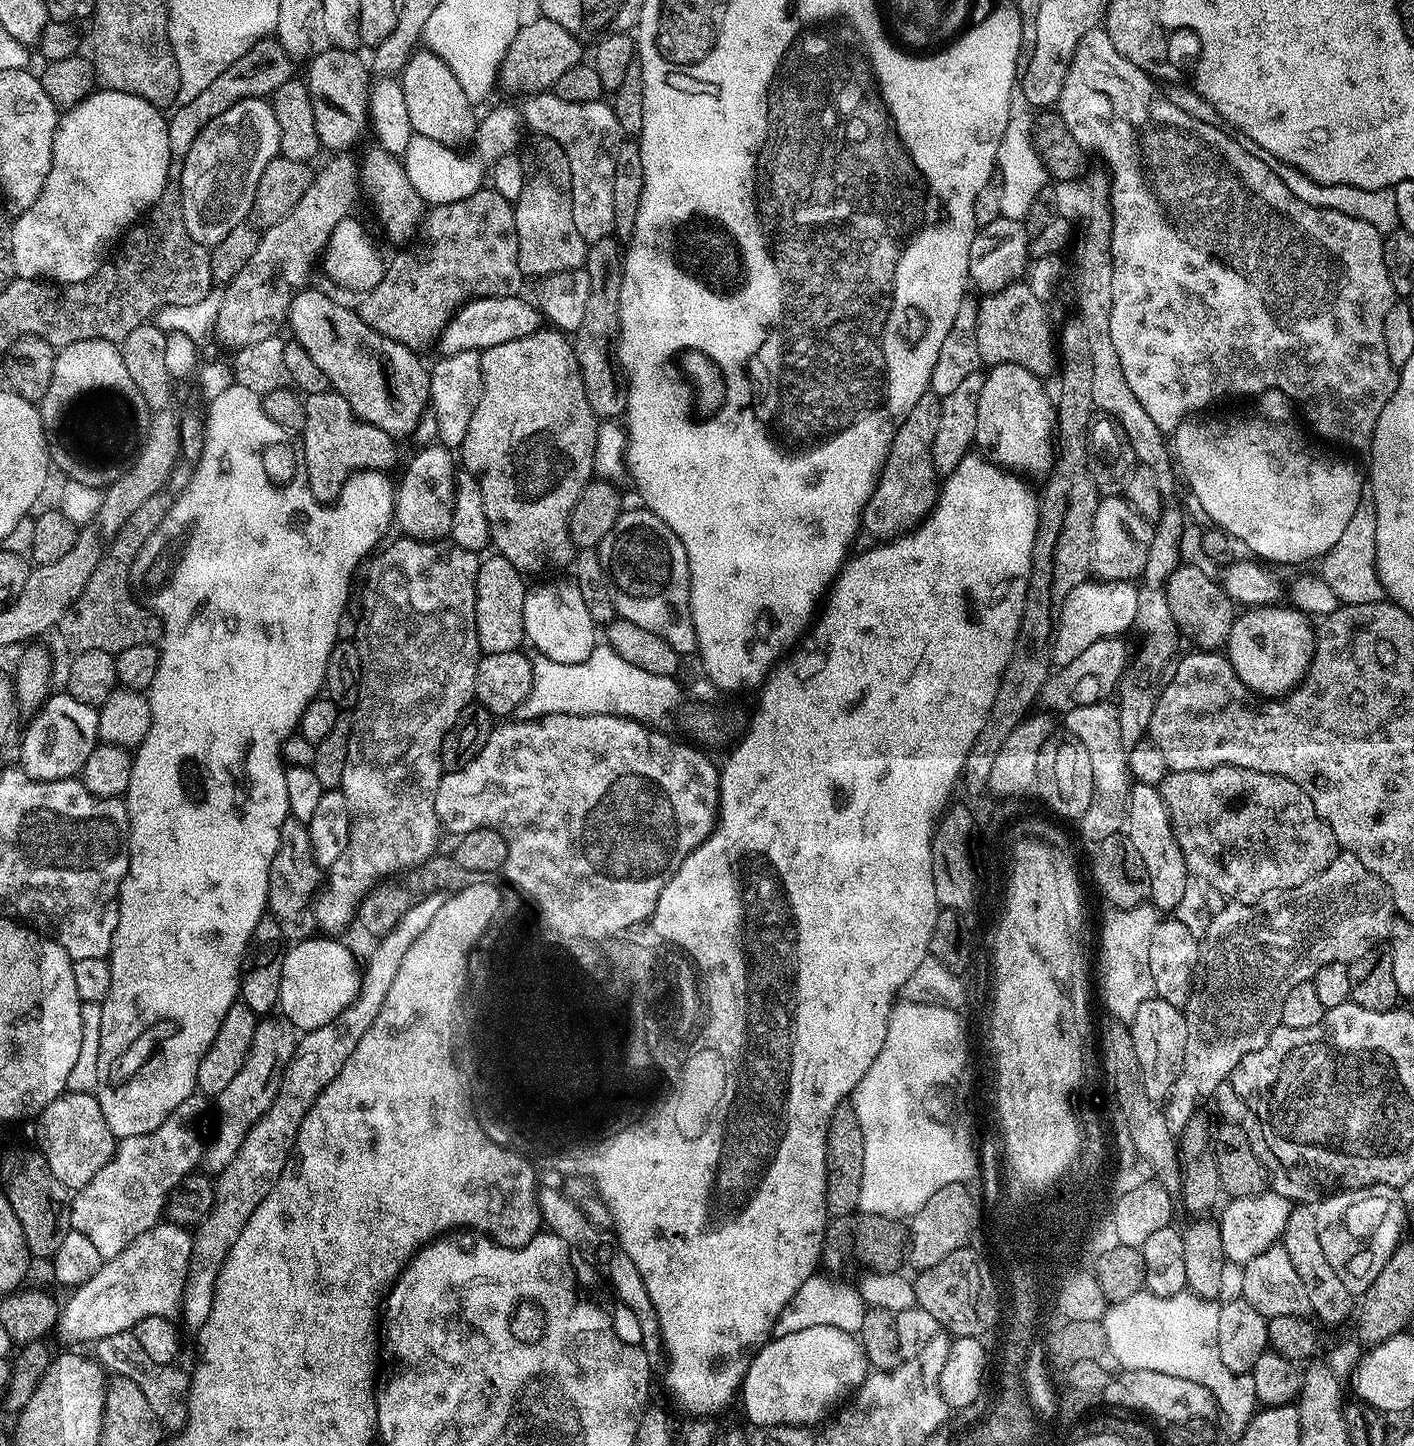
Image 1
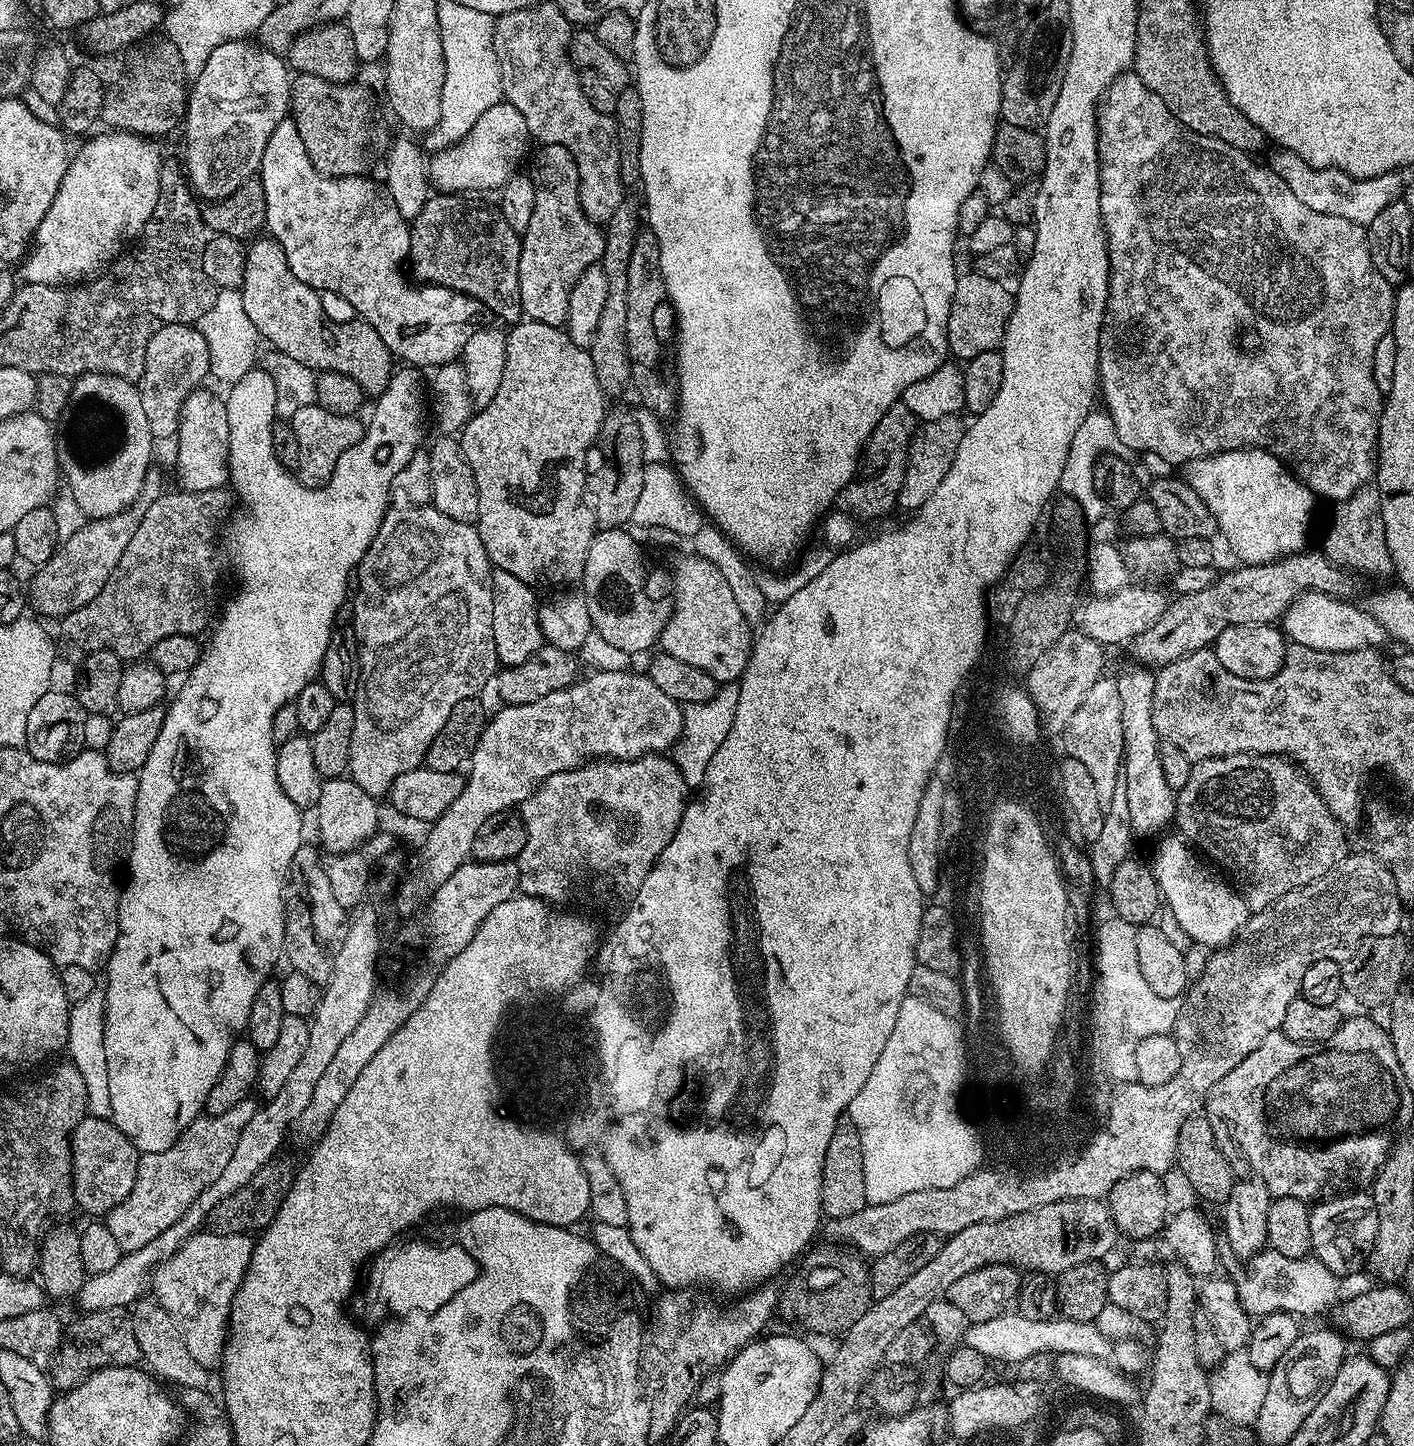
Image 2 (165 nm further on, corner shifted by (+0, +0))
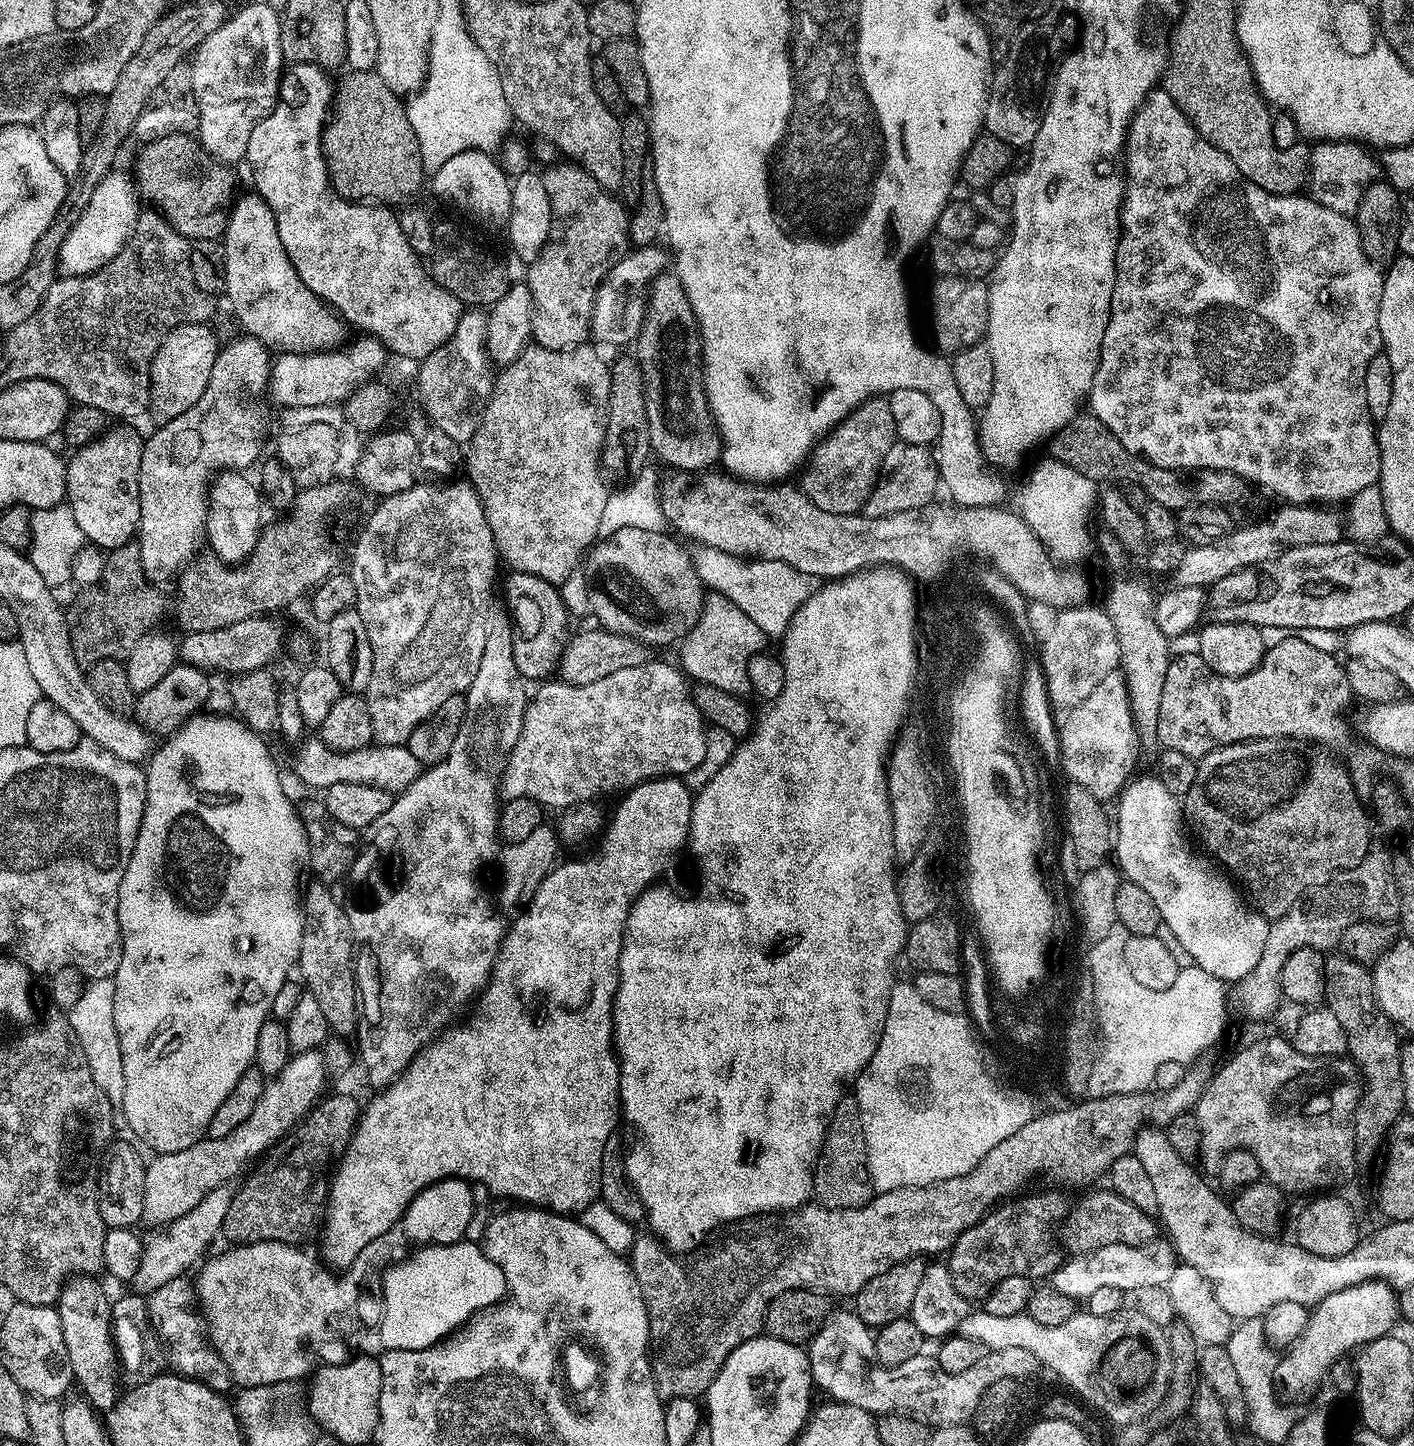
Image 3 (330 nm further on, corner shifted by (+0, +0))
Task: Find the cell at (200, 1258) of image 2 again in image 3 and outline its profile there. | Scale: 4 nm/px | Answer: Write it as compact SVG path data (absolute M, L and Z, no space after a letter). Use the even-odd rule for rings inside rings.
M273 1240L238 1244L228 1246L213 1260L205 1259L199 1265L200 1277L195 1277L194 1283L210 1321L210 1338L241 1389L259 1384L300 1382L313 1371L314 1357L308 1343L311 1336L324 1336L328 1332L328 1320L332 1320L332 1312L328 1312L328 1280L333 1273L323 1259L315 1260L304 1250Z

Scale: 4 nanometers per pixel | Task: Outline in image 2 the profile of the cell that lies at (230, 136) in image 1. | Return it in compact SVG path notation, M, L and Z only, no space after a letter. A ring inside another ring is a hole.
M231 40L218 46L190 84L186 119L182 124L183 159L188 183L204 202L234 194L244 180L259 173L262 150L266 150L274 126L290 112L293 77L288 76L290 68L285 57L248 43L252 42Z

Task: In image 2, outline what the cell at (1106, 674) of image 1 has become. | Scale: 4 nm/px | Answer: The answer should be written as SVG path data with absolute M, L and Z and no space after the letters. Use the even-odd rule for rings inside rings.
M1305 550L1293 556L1284 556L1268 564L1244 564L1233 572L1217 575L1206 590L1195 594L1179 594L1168 608L1150 626L1130 641L1131 659L1145 668L1159 670L1183 656L1215 645L1218 634L1226 626L1239 624L1272 624L1279 621L1288 607L1304 592L1321 592L1327 596L1352 598L1356 592L1357 577L1327 559L1323 551Z

